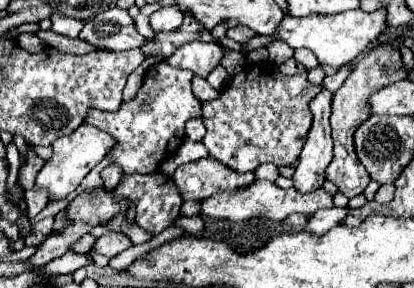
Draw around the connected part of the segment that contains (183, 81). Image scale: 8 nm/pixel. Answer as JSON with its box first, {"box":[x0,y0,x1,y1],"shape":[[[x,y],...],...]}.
{"box":[85,61,201,173],"shape":[[[165,61],[149,67],[143,87],[131,103],[123,103],[117,113],[91,109],[85,123],[107,131],[115,137],[115,147],[109,157],[123,167],[123,173],[155,173],[159,165],[177,151],[185,137],[185,123],[193,117],[201,117],[201,101],[191,93],[193,73],[167,65]]]}

